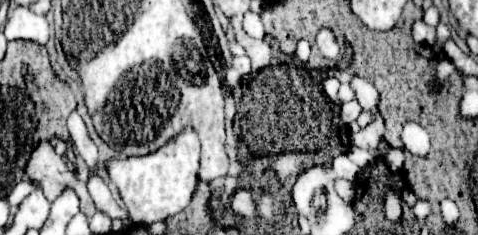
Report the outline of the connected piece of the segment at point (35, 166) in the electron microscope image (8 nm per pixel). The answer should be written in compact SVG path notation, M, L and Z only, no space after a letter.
M41 140L33 148L25 166L25 176L43 190L49 202L53 202L61 194L63 188L77 190L79 200L81 200L81 212L87 218L95 214L95 204L87 192L85 182L79 182L77 174L69 172L65 160L55 154L53 146L47 140Z

